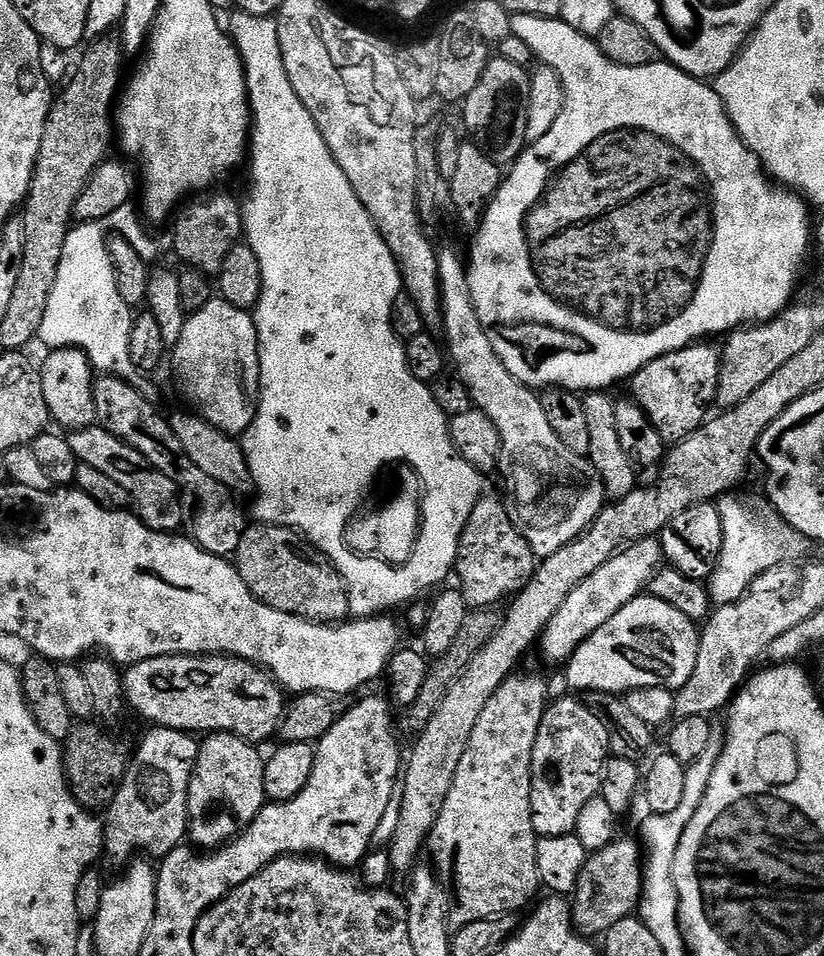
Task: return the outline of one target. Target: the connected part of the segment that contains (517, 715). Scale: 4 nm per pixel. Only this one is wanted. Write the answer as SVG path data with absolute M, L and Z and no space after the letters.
M520 670L506 678L506 682L493 694L490 702L486 702L482 714L478 714L478 722L458 762L454 782L446 794L440 817L432 827L430 837L431 863L439 879L444 882L452 880L451 904L448 908L449 929L455 930L470 922L519 913L519 908L527 909L528 899L536 891L541 891L536 861L538 837L532 828L530 786L534 738L538 736L538 726L544 717L546 701L549 699L547 696L548 684L542 677L531 676Z

